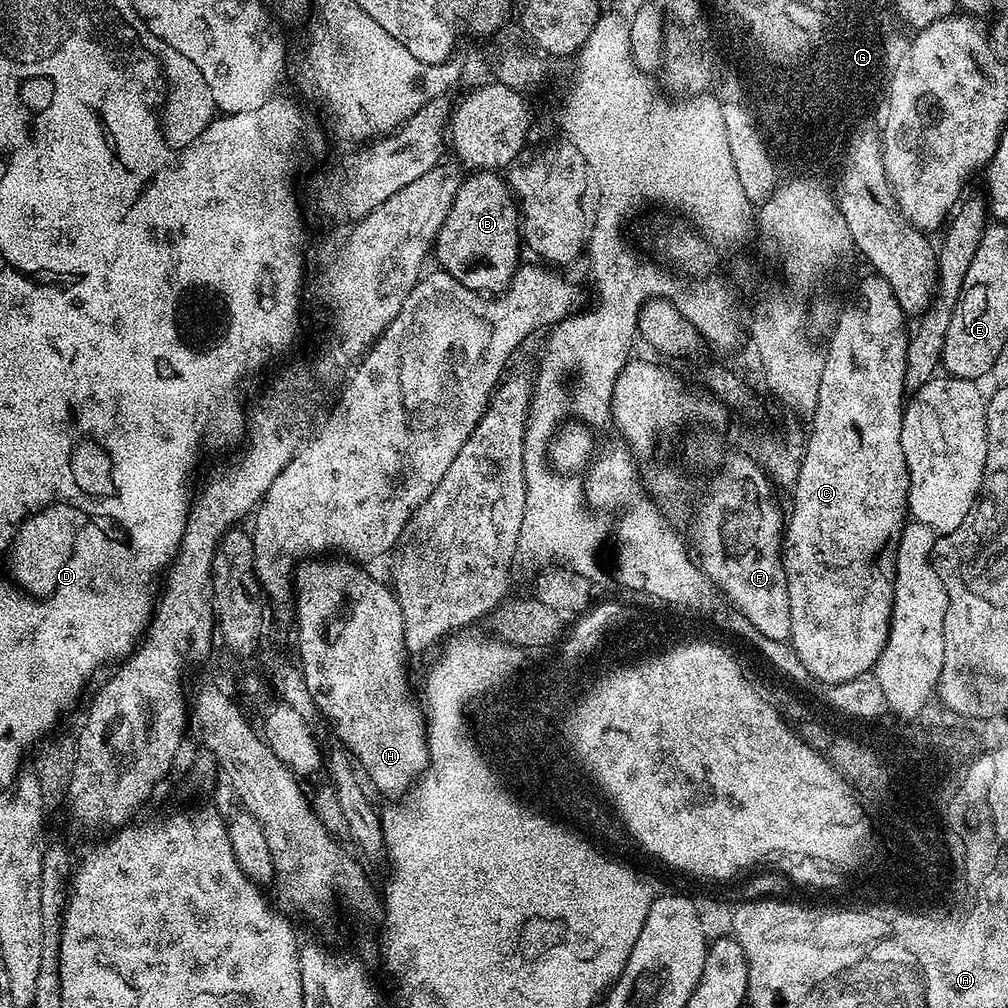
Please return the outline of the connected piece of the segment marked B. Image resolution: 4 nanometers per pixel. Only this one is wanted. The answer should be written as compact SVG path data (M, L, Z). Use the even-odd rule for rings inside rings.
M476 172L472 177L463 179L458 194L455 195L447 215L444 229L440 232L440 244L448 251L452 274L467 289L474 289L481 294L498 294L516 274L520 260L520 224L522 220L511 191L494 172Z

